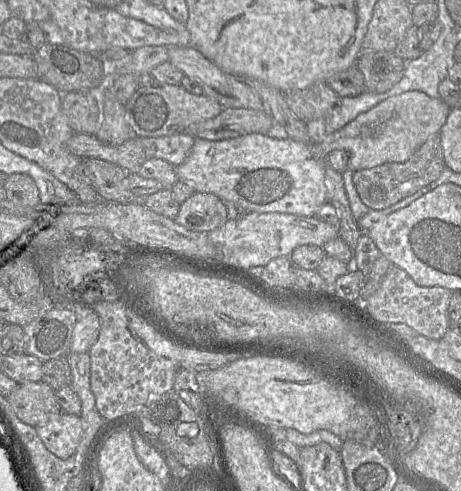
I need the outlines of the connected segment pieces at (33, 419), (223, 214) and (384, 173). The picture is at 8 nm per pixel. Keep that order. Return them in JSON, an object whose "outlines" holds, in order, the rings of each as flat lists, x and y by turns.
{"outlines":[[[43,381,18,383,8,399,17,417,38,426,61,413,56,391]],[[195,192,180,205,174,220,190,231,211,232,228,221,228,210,216,195]],[[433,134,407,161,403,163,385,163,373,168,355,171,352,180,361,201,370,210,383,210,435,182,444,167,440,136,439,134]]]}

